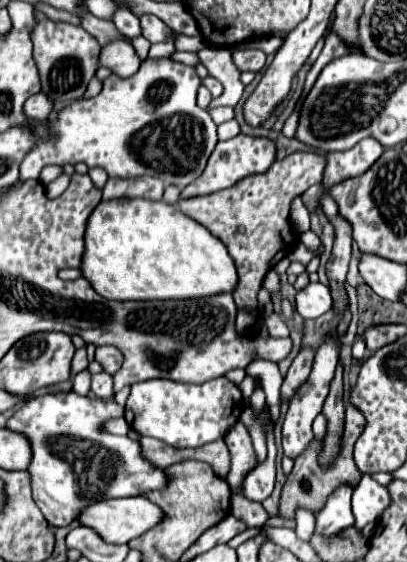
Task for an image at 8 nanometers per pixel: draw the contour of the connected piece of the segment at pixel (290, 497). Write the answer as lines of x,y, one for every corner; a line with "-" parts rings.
347,406
347,412
345,412
345,434
343,434
343,456
339,456
339,464
335,464
335,468
327,468
327,470
319,468
319,464
317,464
319,442
317,440
311,442
311,452
307,452
307,456
301,456
299,460
295,460
295,468
293,468
291,476
287,478
287,482
283,486
283,494
281,494
281,514
283,516
291,516
293,518
297,506
305,506
307,510
311,510
311,512
317,514
325,506
327,496
341,482
349,482
351,486
355,482
359,482
361,472
355,468
355,462
353,462
353,444
359,438
361,428
363,428
363,416
361,416
361,412
357,408
353,408
353,406

